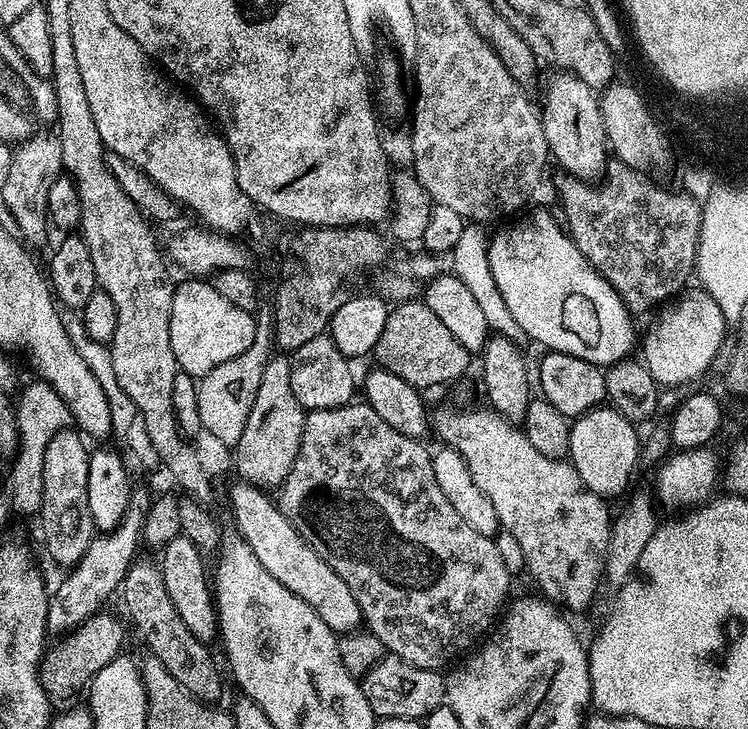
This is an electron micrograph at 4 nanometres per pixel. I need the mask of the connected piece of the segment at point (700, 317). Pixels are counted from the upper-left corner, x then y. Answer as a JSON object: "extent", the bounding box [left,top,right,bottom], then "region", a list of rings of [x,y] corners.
{"extent":[642,295,730,389],"region":[[[690,295],[670,300],[655,316],[652,329],[642,336],[642,362],[656,379],[657,385],[665,389],[676,388],[679,384],[692,384],[695,380],[702,379],[724,344],[724,331],[730,328],[729,321],[725,320],[714,298]]]}

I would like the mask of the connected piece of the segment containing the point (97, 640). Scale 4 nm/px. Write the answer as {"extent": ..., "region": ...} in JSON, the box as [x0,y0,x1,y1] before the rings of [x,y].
{"extent":[42,614,125,698],"region":[[[101,614],[92,616],[57,648],[49,647],[42,665],[42,679],[48,695],[53,698],[72,696],[89,687],[92,679],[110,661],[125,651],[124,624],[116,616]]]}

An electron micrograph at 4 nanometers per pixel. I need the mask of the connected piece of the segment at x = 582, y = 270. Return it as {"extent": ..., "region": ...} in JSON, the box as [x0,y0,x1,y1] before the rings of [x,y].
{"extent":[487,207,638,366],"region":[[[547,207],[523,216],[519,217],[521,220],[517,224],[502,229],[496,237],[489,239],[487,254],[494,282],[498,282],[498,290],[502,290],[502,298],[506,298],[506,306],[510,314],[514,314],[518,326],[522,326],[525,337],[545,344],[545,349],[570,354],[597,366],[611,366],[619,360],[629,359],[633,355],[632,347],[635,344],[637,347],[638,332],[636,336],[636,328],[632,325],[634,316],[624,305],[624,299],[612,289],[606,278],[590,267],[572,237],[564,236],[558,230]]]}

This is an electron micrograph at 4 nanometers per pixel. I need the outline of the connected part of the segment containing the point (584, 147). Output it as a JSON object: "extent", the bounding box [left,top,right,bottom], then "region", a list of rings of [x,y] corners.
{"extent":[542,70,610,182],"region":[[[556,70],[551,74],[548,89],[544,92],[544,108],[542,104],[544,133],[551,159],[557,160],[569,176],[589,182],[599,181],[608,170],[610,149],[597,93],[571,72]]]}

